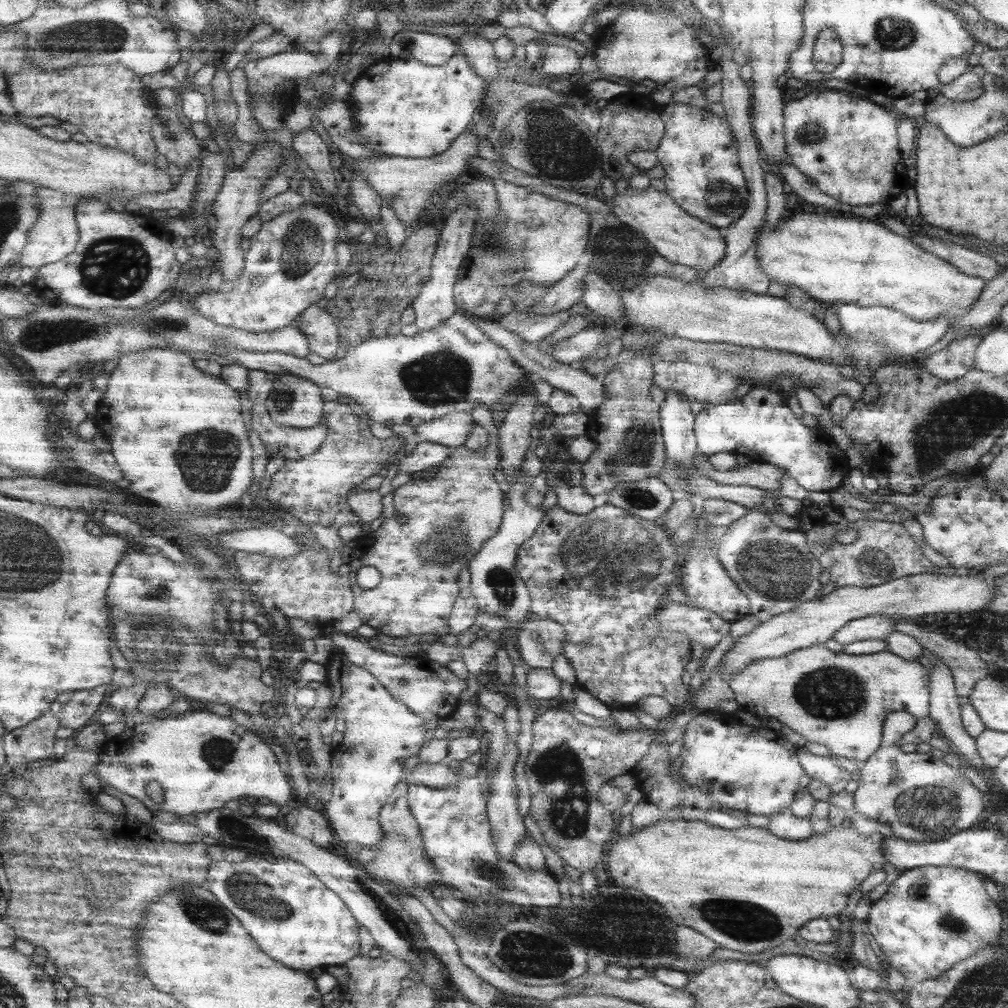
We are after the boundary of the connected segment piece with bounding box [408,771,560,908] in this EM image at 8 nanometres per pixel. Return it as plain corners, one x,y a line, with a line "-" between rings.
459,774
459,785
449,788
431,788
412,784
408,800
411,812
418,820
428,857
437,867
441,880
451,888
469,896
499,896
519,906
549,908
559,904
556,880
547,871
525,872
521,866
503,860
496,847
494,828
488,816
488,798
483,793
479,777

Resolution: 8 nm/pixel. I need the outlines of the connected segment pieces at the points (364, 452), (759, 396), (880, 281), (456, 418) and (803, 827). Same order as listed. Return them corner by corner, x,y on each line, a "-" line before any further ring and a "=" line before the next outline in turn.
327,401
324,412
328,428
324,443
315,454
299,460
287,459
281,470
270,478
267,497
282,509
291,511
307,526
319,524
338,529
353,524
360,527
364,522
351,510
347,494
390,466
391,458
397,458
397,452
407,443
400,436
376,438
371,433
369,421
362,414
352,414
347,404
=
757,385
757,390
749,391
749,410
741,400
731,404
715,404
702,408
694,415
693,432
696,450
699,455
715,454
716,452
739,453
755,463
771,463
785,471
801,488
809,492
829,492
837,488
849,472
845,454
832,441
827,432
820,426
811,430
807,429
801,419
797,419
787,407
787,397
784,393
773,394
771,390
=
790,212
788,213
788,218
783,222
780,222
778,226
766,226
766,222
762,224
759,228
759,233
757,233
757,247
755,247
755,255
757,257
758,263
762,268
762,271
770,278
771,281
777,281
781,284
791,285
801,290
804,290
811,299
816,303
825,300
825,305
830,303
838,304
856,304
862,306
883,306
885,308
890,308
905,315
911,320
917,320
919,322
927,322
928,320
935,320
940,316
947,314
949,320
955,317
955,312
962,314
964,310
969,310
973,303
977,300
979,293
983,290
984,280
976,276
969,276
967,273
959,272
955,270
952,264
947,264
945,260
939,258
938,256
933,256
929,252
923,252
917,244
911,244
907,238
897,236
885,228
879,220
865,221
864,219
855,218
831,218
831,216
817,216
817,212
=
453,412
429,422
424,422
414,430
421,441
442,444
451,449
464,448
472,428
476,425
469,412
=
781,809
767,817
767,830
779,838
787,840
803,840
812,832
808,818
794,817
790,810

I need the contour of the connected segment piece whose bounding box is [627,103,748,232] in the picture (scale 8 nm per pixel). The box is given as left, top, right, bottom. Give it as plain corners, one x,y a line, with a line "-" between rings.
669,103
663,107
663,110
659,110
659,118
663,123
663,136
658,148
651,152
631,152
627,163
645,171
660,168
661,178
665,183
664,192
667,196
687,214
723,232
741,216
748,197
745,180
738,166
737,148
733,136
723,118
707,109
701,110
681,103

